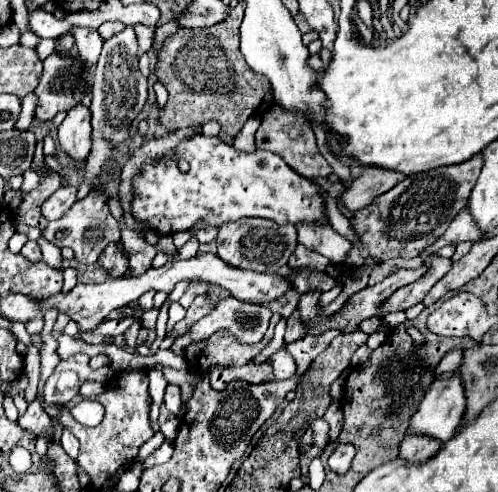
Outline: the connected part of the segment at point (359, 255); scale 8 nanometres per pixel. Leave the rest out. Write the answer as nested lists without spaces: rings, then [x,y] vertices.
[[[480,155],[472,159],[448,165],[440,169],[432,169],[426,173],[418,173],[406,177],[396,187],[376,197],[368,207],[356,211],[352,225],[362,239],[362,247],[354,245],[352,255],[348,255],[348,263],[344,267],[358,267],[364,263],[364,257],[376,257],[376,261],[386,261],[390,257],[416,257],[420,255],[438,235],[442,235],[448,223],[458,215],[458,211],[468,205],[470,191],[478,179],[482,167]]]

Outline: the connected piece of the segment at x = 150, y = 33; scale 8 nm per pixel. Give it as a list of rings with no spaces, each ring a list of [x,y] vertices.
[[[143,24],[134,25],[134,31],[138,39],[138,55],[148,53],[151,49],[155,34],[154,27],[146,26]]]

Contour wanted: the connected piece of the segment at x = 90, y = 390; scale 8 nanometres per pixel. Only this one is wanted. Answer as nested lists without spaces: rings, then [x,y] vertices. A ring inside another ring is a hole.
[[[86,381],[80,386],[79,394],[81,394],[82,396],[88,395],[89,398],[103,393],[105,389],[105,384],[93,381]]]

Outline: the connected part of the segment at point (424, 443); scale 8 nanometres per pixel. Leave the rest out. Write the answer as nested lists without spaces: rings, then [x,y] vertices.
[[[406,435],[400,443],[400,457],[408,463],[422,463],[430,459],[440,449],[440,443],[434,441],[430,435]]]

